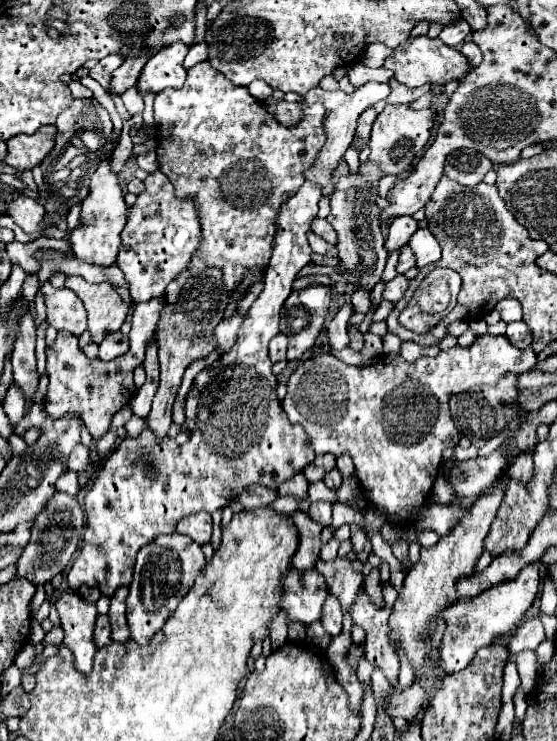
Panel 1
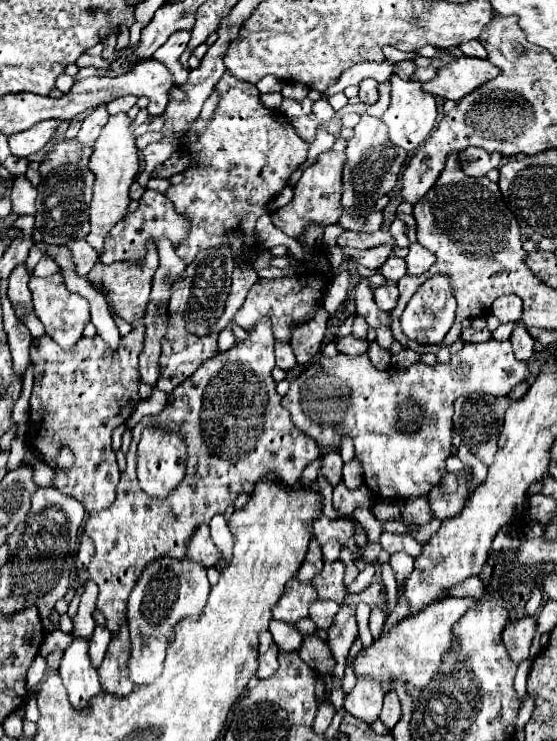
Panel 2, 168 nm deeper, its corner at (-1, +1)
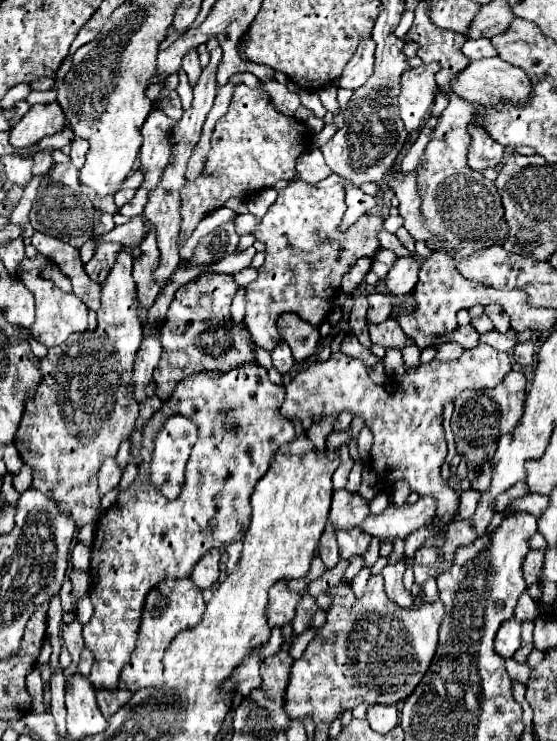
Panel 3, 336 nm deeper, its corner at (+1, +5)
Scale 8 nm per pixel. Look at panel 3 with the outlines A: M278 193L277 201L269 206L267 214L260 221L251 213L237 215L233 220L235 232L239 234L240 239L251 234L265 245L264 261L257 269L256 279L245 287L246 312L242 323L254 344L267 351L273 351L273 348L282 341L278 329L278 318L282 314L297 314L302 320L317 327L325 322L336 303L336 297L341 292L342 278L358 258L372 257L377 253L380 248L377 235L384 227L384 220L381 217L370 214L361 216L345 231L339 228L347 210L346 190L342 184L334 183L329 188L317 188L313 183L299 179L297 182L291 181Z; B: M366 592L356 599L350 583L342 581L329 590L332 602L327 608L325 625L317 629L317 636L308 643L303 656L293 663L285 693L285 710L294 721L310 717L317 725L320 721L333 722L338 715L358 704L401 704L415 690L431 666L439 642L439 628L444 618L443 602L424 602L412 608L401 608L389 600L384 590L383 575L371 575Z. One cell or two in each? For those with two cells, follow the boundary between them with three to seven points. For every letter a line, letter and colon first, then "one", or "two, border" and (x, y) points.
A: one
B: one

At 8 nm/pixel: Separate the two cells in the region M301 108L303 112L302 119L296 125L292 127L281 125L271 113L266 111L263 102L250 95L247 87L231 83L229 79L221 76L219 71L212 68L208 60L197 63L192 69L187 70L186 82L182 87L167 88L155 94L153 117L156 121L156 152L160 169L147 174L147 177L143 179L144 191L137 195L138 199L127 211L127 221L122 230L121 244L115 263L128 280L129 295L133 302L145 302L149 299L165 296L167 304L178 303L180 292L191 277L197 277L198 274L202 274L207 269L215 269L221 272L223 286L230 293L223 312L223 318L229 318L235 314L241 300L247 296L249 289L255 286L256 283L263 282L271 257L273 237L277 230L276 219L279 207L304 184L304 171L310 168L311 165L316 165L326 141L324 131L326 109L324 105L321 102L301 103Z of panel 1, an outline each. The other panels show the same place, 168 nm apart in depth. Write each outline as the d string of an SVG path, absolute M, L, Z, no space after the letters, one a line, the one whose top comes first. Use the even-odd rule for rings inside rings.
M208 60L187 70L182 87L167 88L155 94L153 117L156 121L159 170L170 180L178 197L194 199L201 215L203 234L189 270L166 287L167 304L178 303L180 292L191 277L197 277L207 269L215 269L221 272L223 286L230 293L223 312L223 318L229 318L235 314L249 289L263 282L277 230L279 207L304 184L304 171L316 165L326 141L324 105L321 102L301 103L301 108L302 119L296 125L281 125L266 111L263 102L250 95L247 87L231 83L212 68Z
M160 170L147 174L143 183L144 191L127 211L115 263L128 280L133 302L165 296L166 287L189 270L203 236L201 215L194 199L178 197L174 186Z

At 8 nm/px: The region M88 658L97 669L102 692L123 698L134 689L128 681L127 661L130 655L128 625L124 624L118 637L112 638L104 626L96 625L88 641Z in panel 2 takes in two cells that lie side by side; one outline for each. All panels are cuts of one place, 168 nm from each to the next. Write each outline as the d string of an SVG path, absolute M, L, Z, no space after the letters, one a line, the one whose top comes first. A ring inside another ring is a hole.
M124 624L118 637L112 638L105 658L97 668L102 692L117 698L126 697L133 692L134 685L128 681L129 655L130 637L128 637L128 625Z
M96 625L95 631L93 631L93 635L88 641L88 658L90 658L91 664L95 669L103 662L111 642L111 633L108 633L104 626Z

